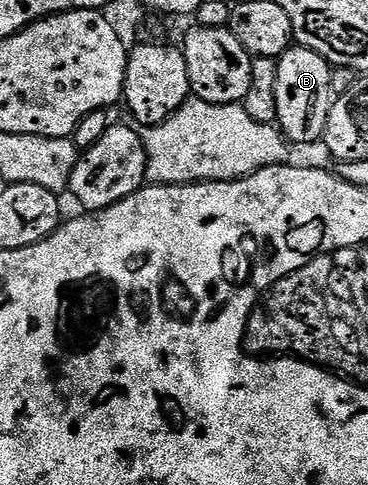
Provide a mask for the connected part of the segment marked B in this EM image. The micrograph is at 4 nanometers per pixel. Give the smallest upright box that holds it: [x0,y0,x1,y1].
[275,45,333,143]

